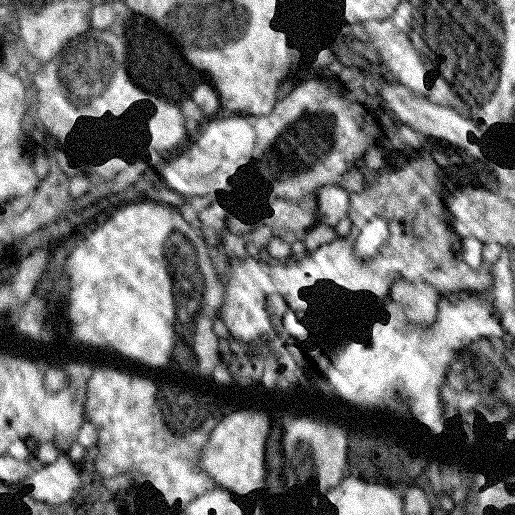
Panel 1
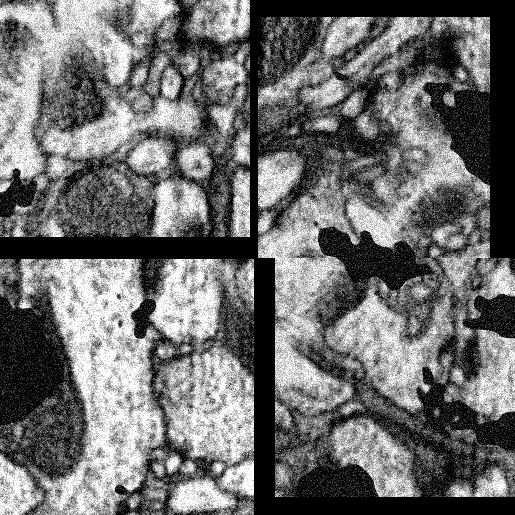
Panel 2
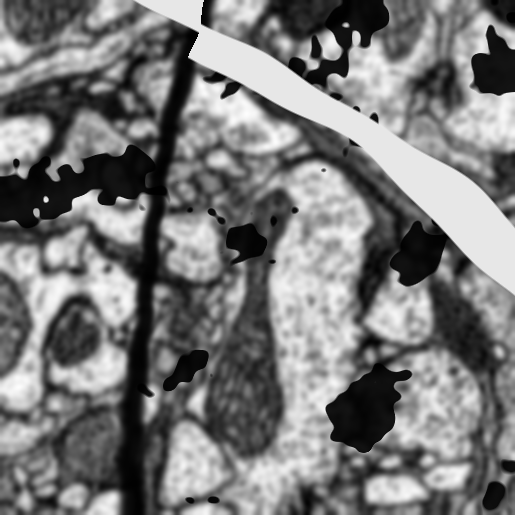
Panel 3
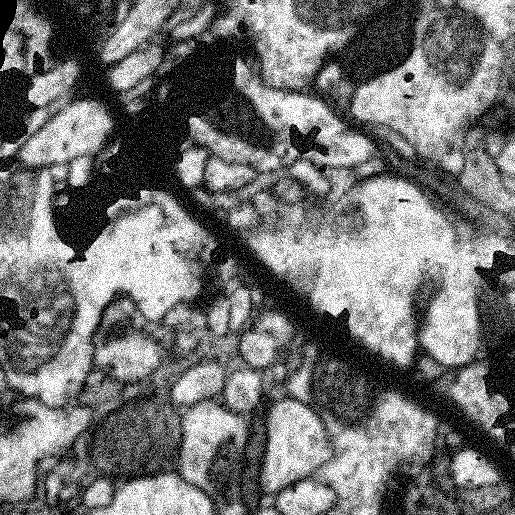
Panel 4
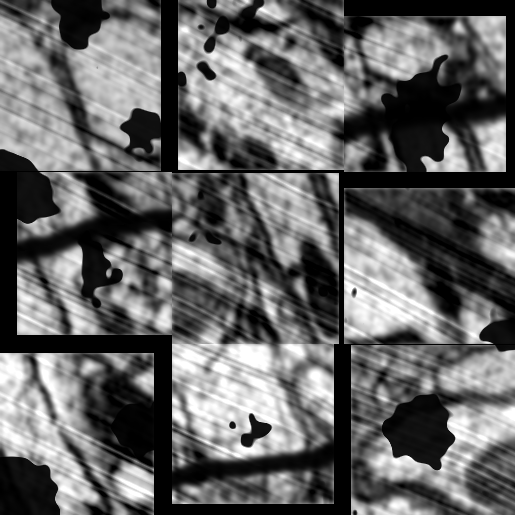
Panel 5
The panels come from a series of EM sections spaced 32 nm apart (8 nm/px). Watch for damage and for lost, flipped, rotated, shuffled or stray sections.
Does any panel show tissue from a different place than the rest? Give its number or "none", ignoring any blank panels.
5

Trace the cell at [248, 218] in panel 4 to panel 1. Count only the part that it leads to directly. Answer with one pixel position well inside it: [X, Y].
[281, 249]

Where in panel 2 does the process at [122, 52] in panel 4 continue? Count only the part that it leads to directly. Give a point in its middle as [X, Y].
[352, 22]

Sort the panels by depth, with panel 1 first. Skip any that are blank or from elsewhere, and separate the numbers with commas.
1, 4, 3, 2

